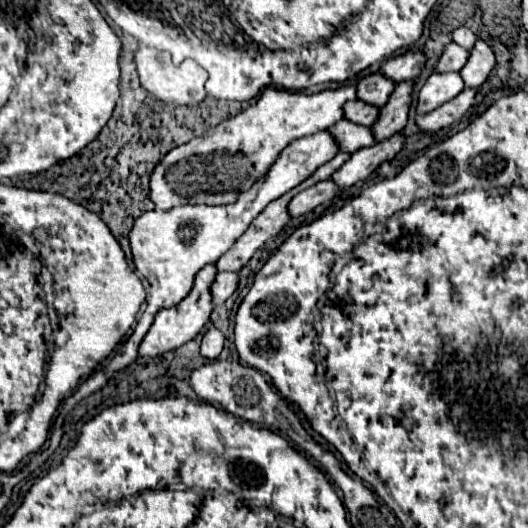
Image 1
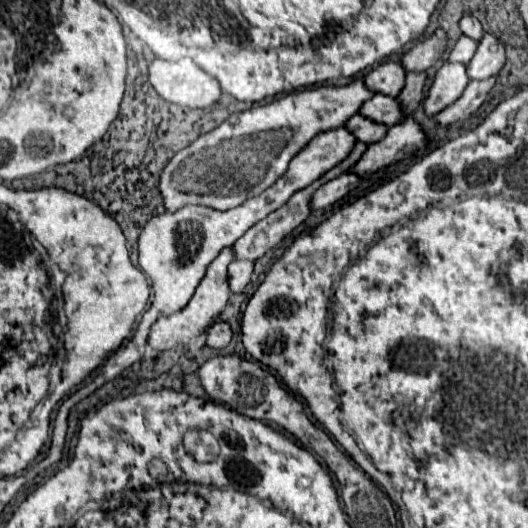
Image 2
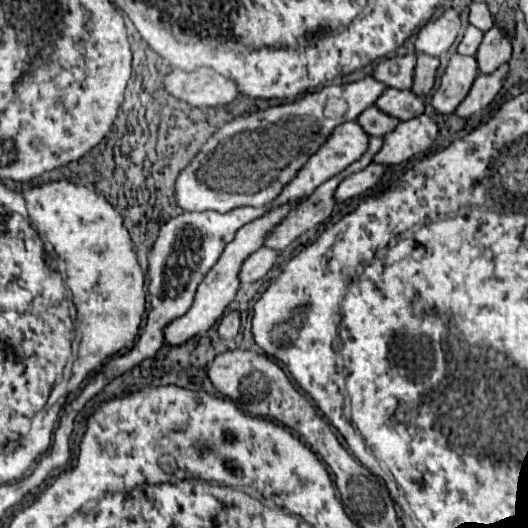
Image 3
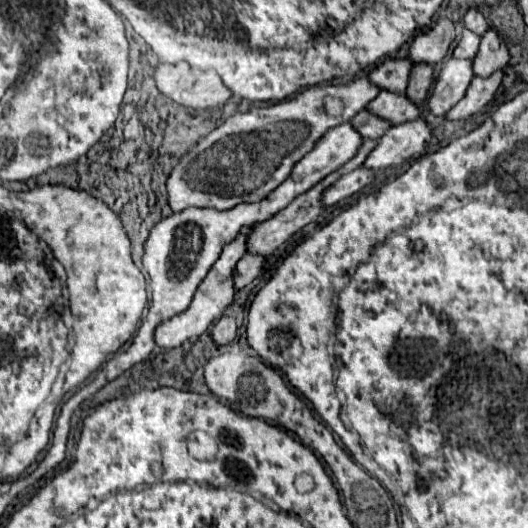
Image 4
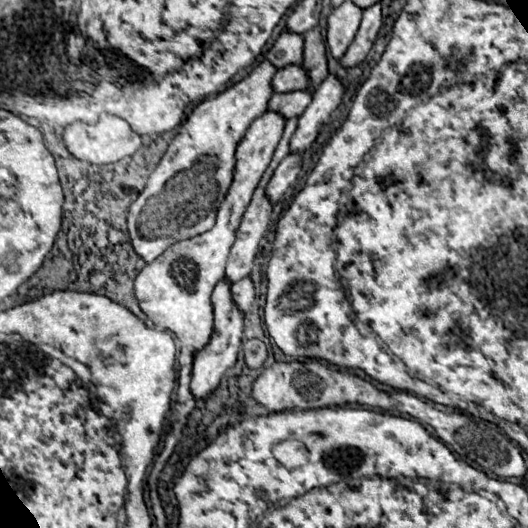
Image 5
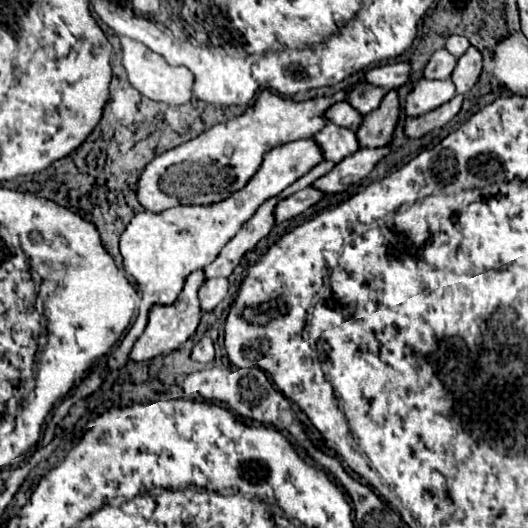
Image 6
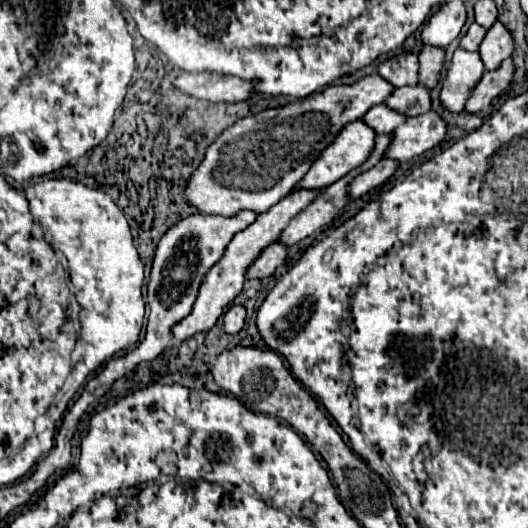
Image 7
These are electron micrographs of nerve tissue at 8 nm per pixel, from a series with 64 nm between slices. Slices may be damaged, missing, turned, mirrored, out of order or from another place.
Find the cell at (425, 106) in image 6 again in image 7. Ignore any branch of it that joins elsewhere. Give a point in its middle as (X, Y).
(467, 68)

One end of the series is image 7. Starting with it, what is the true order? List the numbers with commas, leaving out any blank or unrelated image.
7, 3, 4, 2, 5, 1, 6

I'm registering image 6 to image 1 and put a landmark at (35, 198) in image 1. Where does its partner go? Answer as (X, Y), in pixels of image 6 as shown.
(29, 201)

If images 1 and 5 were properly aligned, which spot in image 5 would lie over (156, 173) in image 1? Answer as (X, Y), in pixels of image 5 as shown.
(126, 232)

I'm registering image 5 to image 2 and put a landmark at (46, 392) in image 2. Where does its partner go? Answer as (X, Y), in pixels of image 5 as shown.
(128, 477)

